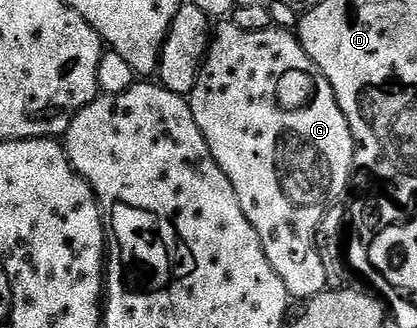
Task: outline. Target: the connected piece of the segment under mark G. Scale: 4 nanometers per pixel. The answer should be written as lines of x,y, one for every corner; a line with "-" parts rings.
224,20
215,27
211,35
211,45
200,67
200,74
197,76
197,83
188,98
188,107
194,112
194,120
222,172
230,180
234,192
238,196
238,204
242,204
242,212
246,212
246,220
254,224
254,232
258,232
258,240
262,240
262,248
266,252
266,260
270,260
270,268
282,276
282,284
286,284
289,295
293,299
304,298
311,300
318,295
325,293
328,285
326,270
323,267
319,252
316,251
316,230
322,224
324,214
329,207
337,200
343,199
344,189
349,189
352,181
352,161
356,151
356,142
350,132
350,124
334,96
334,88
330,88
330,80
314,64
312,57
302,48
299,37
295,33
284,28
273,28
262,32
246,32
235,26
231,20

